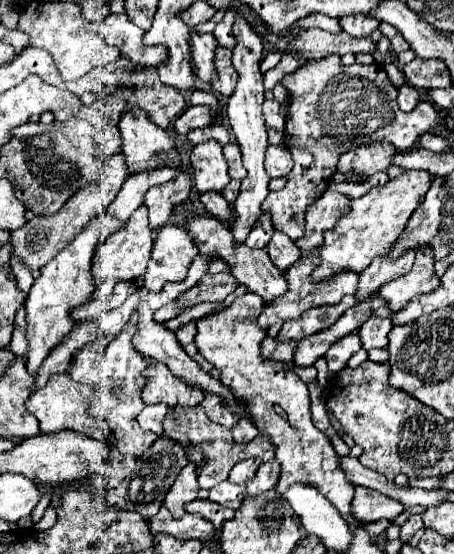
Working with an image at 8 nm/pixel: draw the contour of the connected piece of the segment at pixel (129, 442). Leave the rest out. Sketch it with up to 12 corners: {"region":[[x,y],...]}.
{"region":[[134,313],[106,347],[106,421],[122,455],[140,459],[156,441],[136,423],[144,355],[132,347]]}

